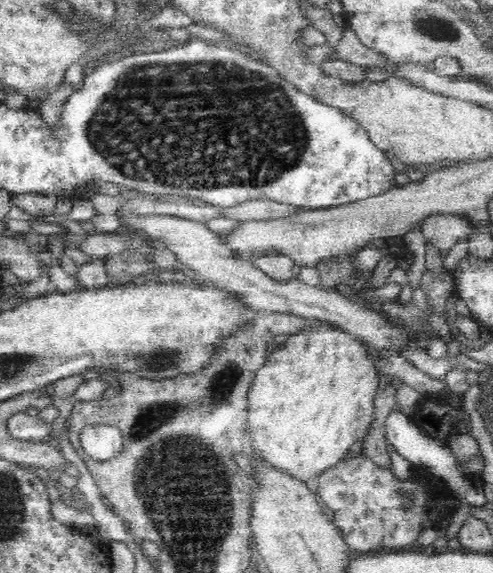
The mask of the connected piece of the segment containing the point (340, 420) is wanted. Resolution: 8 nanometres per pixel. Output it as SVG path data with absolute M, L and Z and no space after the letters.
M313 320L313 323L306 324L301 331L290 334L286 342L279 344L279 348L272 353L267 353L265 363L257 370L255 379L248 393L248 406L246 409L246 428L250 438L250 447L256 448L268 463L273 467L280 467L281 471L288 471L305 482L313 483L321 471L325 471L337 463L353 443L363 440L368 433L374 414L374 405L377 399L377 392L383 386L383 375L376 368L375 353L367 347L354 333L349 333L341 327L332 325L324 320Z

